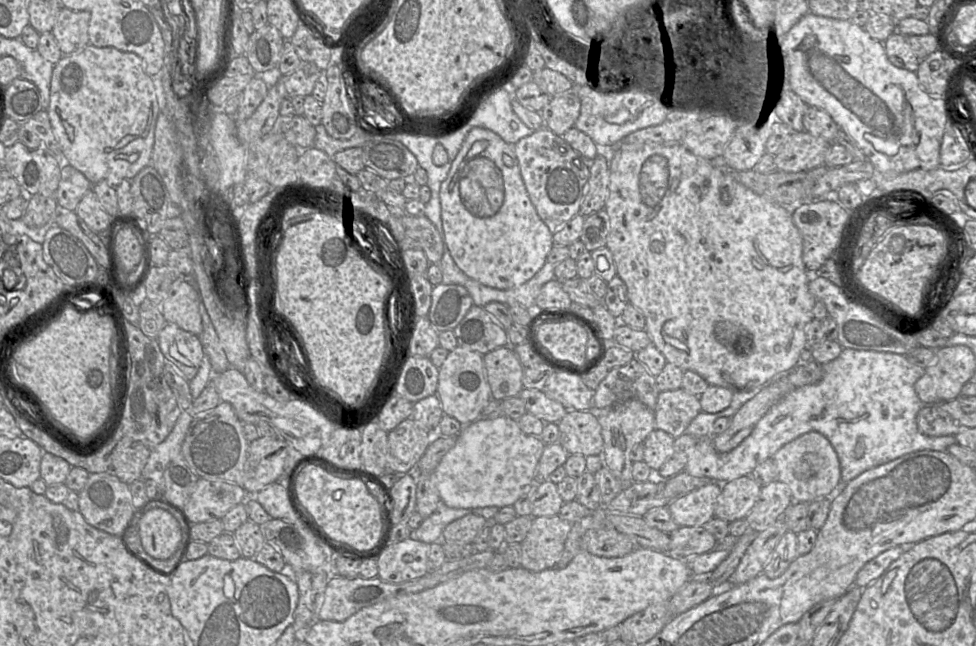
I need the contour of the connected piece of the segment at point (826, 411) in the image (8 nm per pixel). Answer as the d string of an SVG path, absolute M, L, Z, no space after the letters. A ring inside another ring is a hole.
M844 348L837 358L821 365L823 366L823 376L817 383L799 387L787 394L758 421L747 438L727 453L719 453L713 446L713 437L710 437L713 423L720 417L732 418L743 404L754 398L762 388L734 391L731 404L723 411L717 413L701 411L685 431L702 440L699 440L694 447L684 471L695 477L710 478L718 483L732 481L741 476L751 475L758 464L772 458L783 445L793 439L816 431L830 441L838 455L841 468L839 489L841 489L862 472L905 454L919 450L945 451L950 445L957 443L955 435L929 436L919 430L917 414L925 404L915 391L915 382L924 374L925 369L907 361L906 355Z

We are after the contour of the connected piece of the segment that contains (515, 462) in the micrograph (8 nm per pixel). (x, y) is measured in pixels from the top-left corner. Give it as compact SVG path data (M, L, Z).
M505 415L494 419L479 418L464 425L454 447L446 453L434 470L435 485L441 503L463 509L512 506L526 489L538 482L537 467L544 447L540 437L525 434L516 420Z

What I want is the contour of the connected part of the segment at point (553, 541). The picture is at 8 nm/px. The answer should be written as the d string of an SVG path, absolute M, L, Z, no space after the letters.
M556 516L532 518L530 529L520 543L520 567L539 572L556 566L572 524Z

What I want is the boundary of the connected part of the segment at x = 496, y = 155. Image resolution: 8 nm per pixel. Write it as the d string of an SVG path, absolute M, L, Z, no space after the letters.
M481 127L468 132L440 186L439 199L445 248L469 279L501 290L516 288L530 280L546 263L553 246L553 233L539 218L529 199L514 145L506 143L494 132Z

